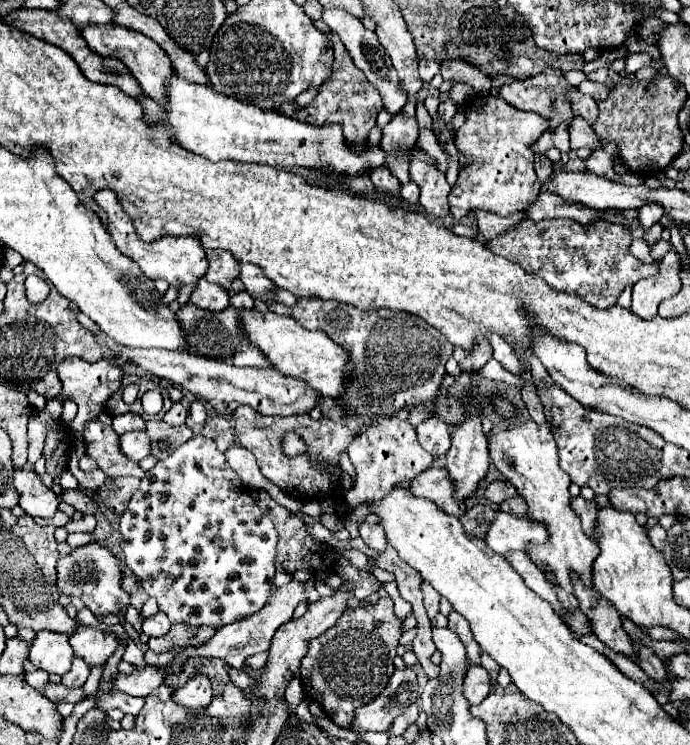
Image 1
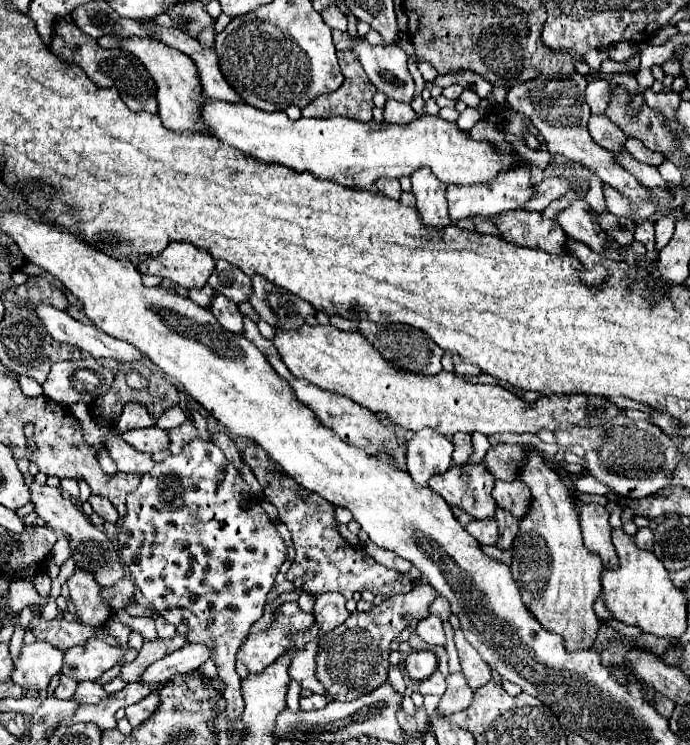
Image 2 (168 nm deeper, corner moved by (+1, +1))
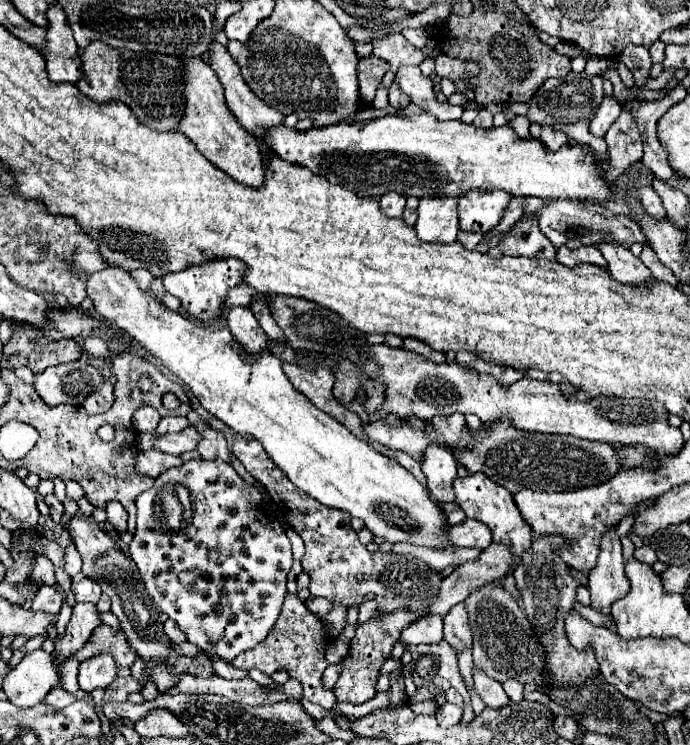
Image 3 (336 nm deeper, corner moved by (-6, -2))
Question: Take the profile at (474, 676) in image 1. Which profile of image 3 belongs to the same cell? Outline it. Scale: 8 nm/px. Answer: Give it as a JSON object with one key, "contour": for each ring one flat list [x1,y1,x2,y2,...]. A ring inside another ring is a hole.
{"contour":[[444,704,442,708,438,708,436,712,436,720,442,728,450,728,454,724,458,724,462,718,462,708,454,706,454,704]]}

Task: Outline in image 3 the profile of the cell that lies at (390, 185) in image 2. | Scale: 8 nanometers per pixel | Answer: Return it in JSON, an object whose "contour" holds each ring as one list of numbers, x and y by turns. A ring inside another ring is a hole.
{"contour":[[388,192,388,196,380,198,380,210,390,218,402,218,404,208,406,208,406,198,396,196,396,192]]}

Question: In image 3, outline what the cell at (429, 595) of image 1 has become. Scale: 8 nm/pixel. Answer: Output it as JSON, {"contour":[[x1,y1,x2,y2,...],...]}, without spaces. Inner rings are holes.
{"contour":[[464,602,450,608,444,616,444,640,456,650,462,652,464,648,472,648,472,628,468,622,468,612]]}

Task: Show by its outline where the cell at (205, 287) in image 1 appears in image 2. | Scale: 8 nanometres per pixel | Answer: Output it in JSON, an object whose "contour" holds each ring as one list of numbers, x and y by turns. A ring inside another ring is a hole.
{"contour":[[215,293,213,301,209,305,209,311,217,321,221,321,223,329,233,331,233,333,243,333,243,315,239,313,237,305,229,301,225,295]]}

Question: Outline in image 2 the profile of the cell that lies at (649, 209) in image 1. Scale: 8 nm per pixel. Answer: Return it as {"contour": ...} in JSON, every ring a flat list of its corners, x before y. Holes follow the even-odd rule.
{"contour":[[645,219,645,221,643,221,641,225,637,225,637,229,635,229,635,239,641,241,649,251,655,249,655,227,653,227,653,225,655,225,653,221]]}

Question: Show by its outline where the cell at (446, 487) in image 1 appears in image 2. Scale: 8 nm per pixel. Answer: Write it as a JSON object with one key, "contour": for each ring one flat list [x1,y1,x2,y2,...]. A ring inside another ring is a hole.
{"contour":[[453,463,445,473,433,475,429,479,429,489,439,493,449,507,459,507,465,513,469,513,473,519,485,519,485,517,493,517,495,507,497,507,495,499,491,497,493,483,495,483,495,479,483,463,479,463,479,465,455,465]]}

